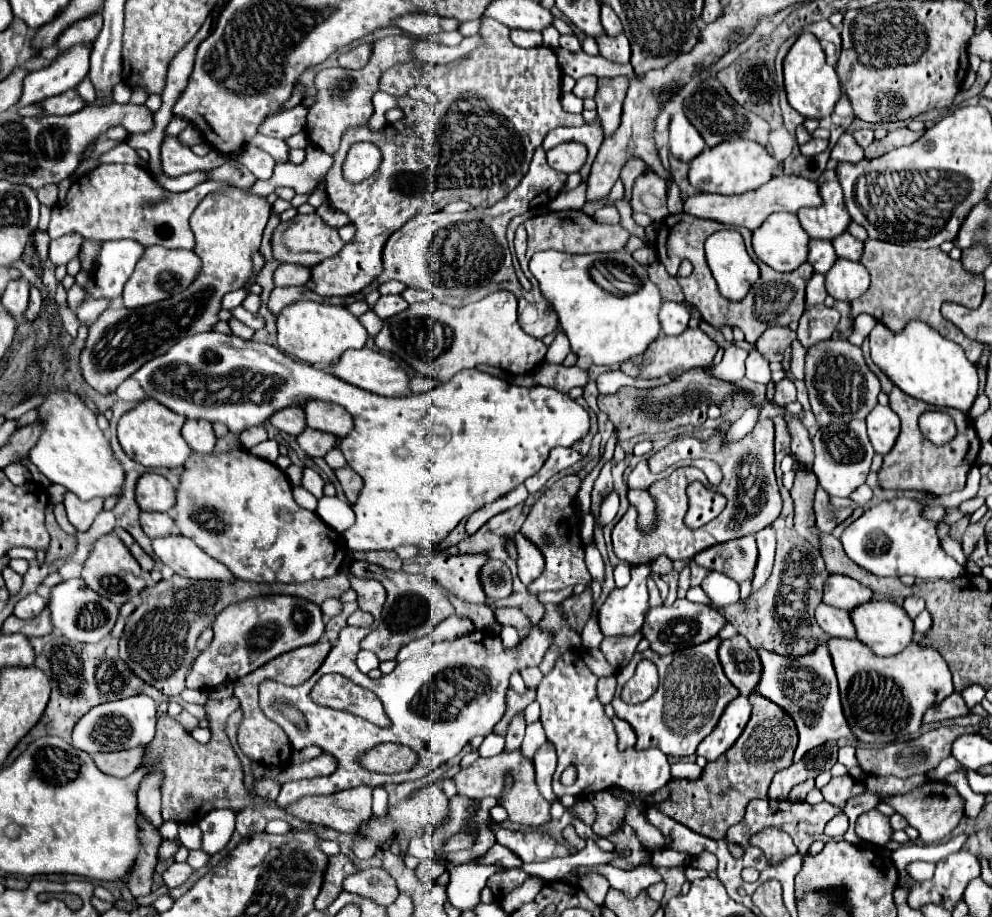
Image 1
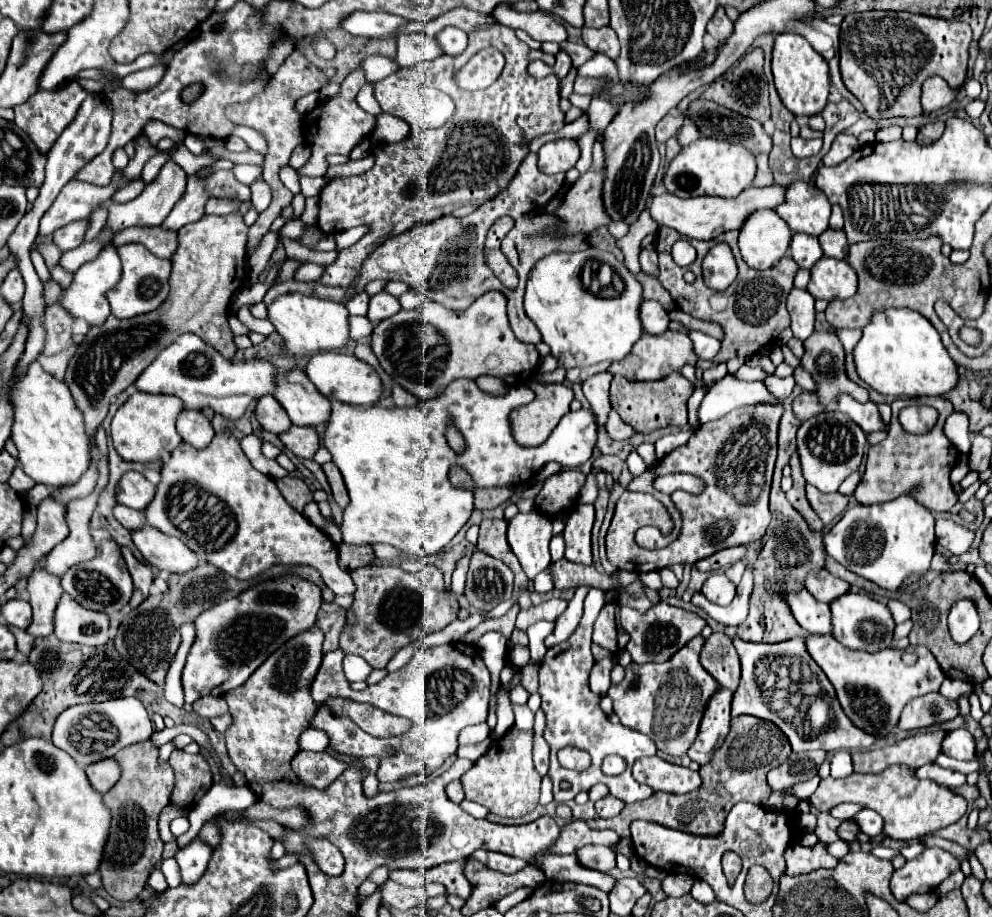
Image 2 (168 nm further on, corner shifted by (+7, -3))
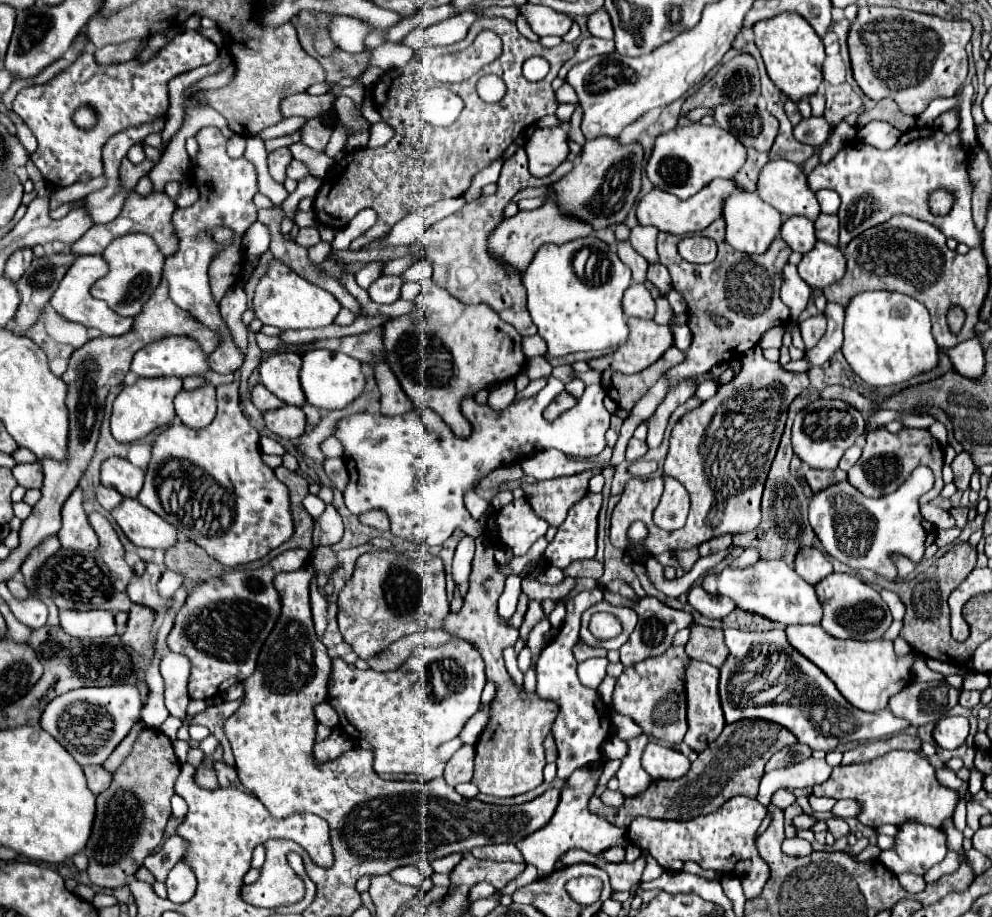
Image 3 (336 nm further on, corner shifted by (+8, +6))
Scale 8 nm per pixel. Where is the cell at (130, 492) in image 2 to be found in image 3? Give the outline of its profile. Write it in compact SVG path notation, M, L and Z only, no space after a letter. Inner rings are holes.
M111 457L101 465L101 483L105 487L117 489L123 497L137 497L143 487L143 469L131 465L123 457Z

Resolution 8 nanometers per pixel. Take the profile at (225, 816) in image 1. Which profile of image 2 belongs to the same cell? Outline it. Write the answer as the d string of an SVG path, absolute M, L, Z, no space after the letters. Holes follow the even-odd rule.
M194 838L190 844L186 844L182 850L176 852L176 862L180 864L180 874L184 884L194 884L194 880L200 880L204 874L214 848L206 844L202 838Z

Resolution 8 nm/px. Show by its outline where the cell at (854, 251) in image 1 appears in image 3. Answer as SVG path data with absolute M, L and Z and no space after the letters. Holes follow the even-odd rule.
M821 213L815 221L815 235L819 241L837 245L837 241L839 241L839 219L837 219L837 215Z

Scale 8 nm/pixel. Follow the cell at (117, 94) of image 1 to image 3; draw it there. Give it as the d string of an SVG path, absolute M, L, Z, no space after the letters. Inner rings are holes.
M125 159L123 165L121 165L121 181L127 181L127 189L133 189L133 187L137 185L137 181L139 181L143 175L147 175L153 167L155 167L155 163L153 163L151 159L145 159L145 161L139 163L139 165L133 165L133 163L129 163L129 161Z

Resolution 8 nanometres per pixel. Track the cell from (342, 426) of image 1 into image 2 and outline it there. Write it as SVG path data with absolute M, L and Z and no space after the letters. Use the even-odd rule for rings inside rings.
M302 370L282 374L274 398L284 406L296 426L318 426L330 422L330 400L314 388Z

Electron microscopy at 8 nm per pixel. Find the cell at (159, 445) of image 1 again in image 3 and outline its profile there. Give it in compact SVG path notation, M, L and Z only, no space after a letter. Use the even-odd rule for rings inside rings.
M155 377L155 379L137 379L135 385L123 387L113 403L111 413L111 433L121 443L131 443L149 435L151 431L169 425L175 419L173 399L181 391L179 377Z

